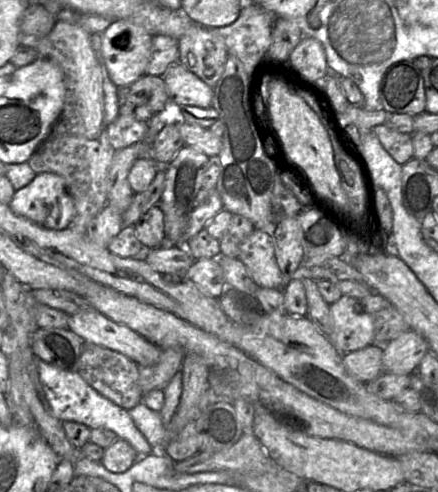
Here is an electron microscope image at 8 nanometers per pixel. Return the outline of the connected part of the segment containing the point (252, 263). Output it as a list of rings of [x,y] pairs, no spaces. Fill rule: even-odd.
[[[254,229],[240,244],[238,258],[245,264],[258,287],[283,289],[283,276],[276,261],[270,230]]]

